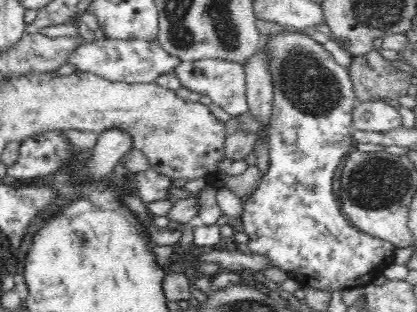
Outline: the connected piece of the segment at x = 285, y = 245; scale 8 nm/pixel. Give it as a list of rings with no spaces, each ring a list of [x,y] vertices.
[[[289,29],[268,35],[265,54],[274,83],[272,116],[267,130],[269,168],[254,194],[244,201],[241,218],[249,242],[243,248],[250,253],[266,255],[272,267],[284,270],[307,288],[329,293],[364,288],[383,276],[383,270],[394,262],[396,245],[357,229],[342,212],[334,195],[332,176],[340,166],[340,159],[354,149],[352,112],[358,100],[349,69],[336,63],[324,45],[311,35],[303,34],[302,30]]]

